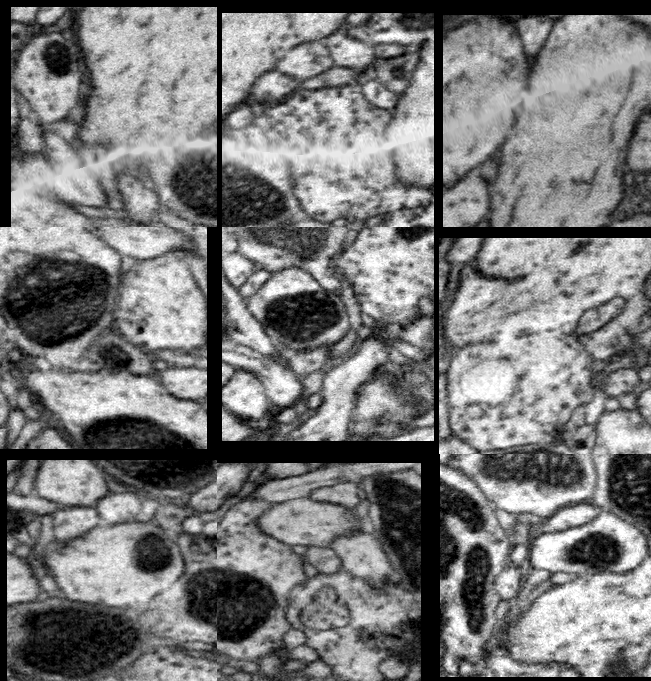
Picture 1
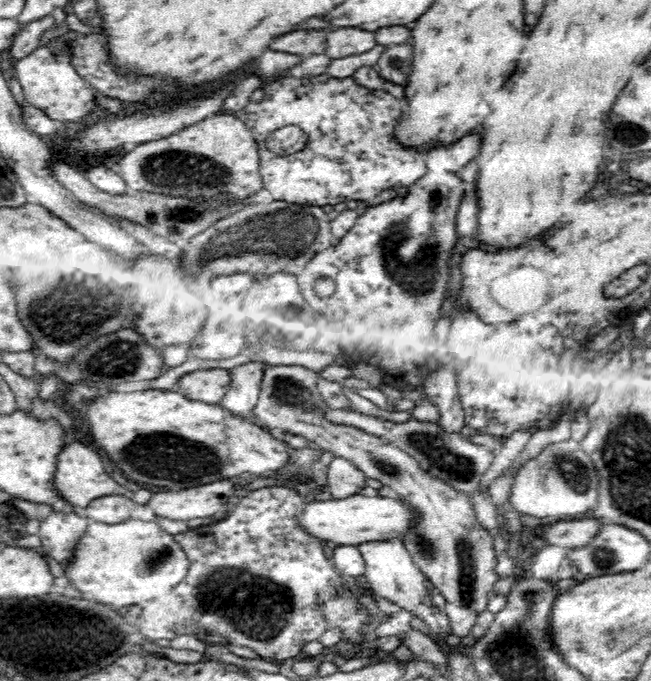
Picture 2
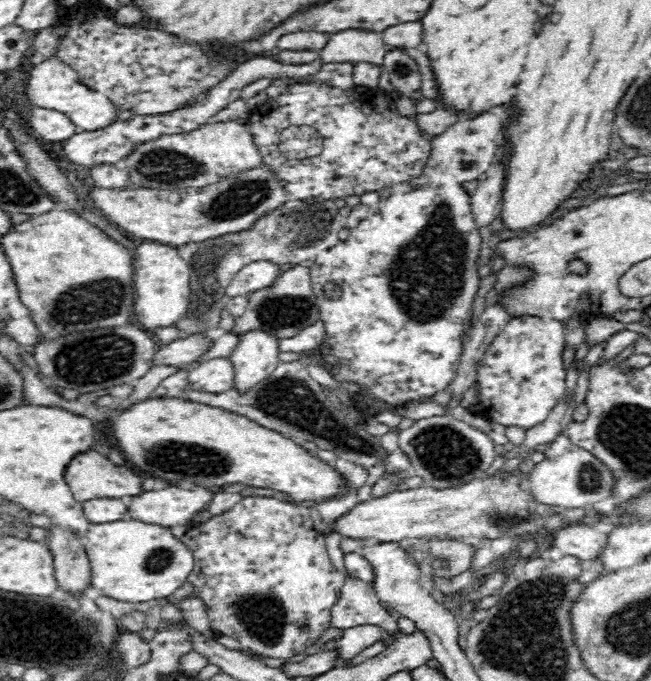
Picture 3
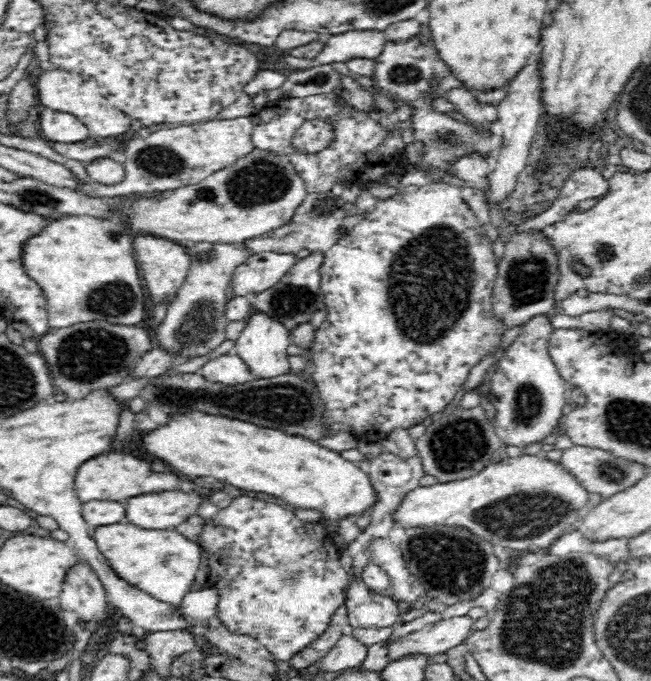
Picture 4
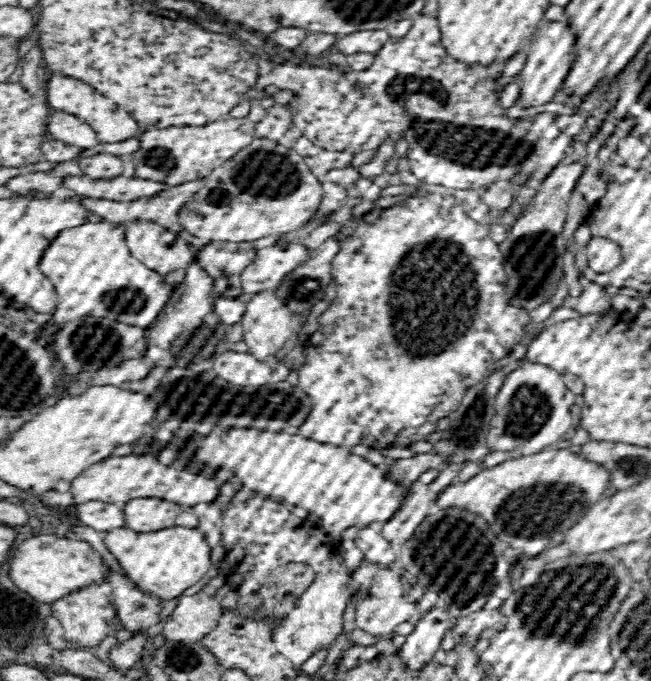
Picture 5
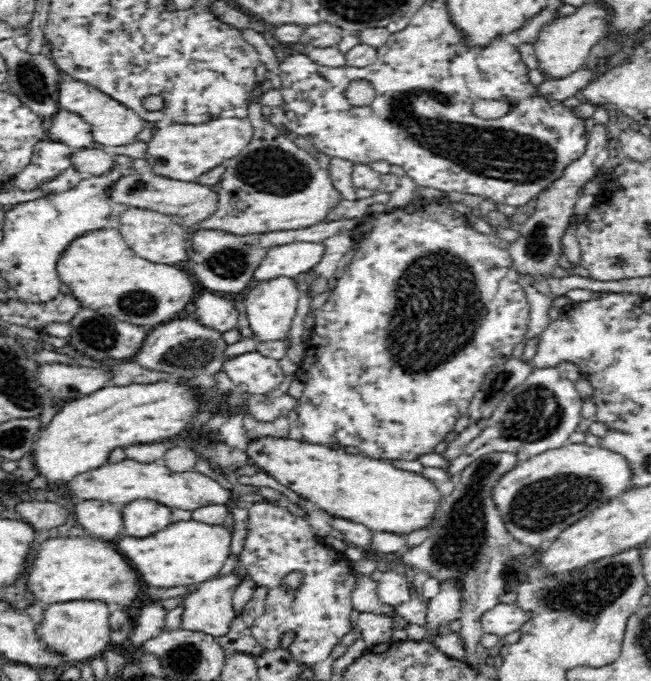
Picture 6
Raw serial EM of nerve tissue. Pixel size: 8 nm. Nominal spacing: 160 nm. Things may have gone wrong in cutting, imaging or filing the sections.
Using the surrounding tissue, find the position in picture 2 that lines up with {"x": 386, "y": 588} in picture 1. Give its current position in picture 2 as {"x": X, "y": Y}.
{"x": 397, "y": 583}

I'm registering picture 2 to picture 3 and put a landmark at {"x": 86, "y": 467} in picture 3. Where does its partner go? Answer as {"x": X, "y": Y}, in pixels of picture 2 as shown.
{"x": 93, "y": 468}

